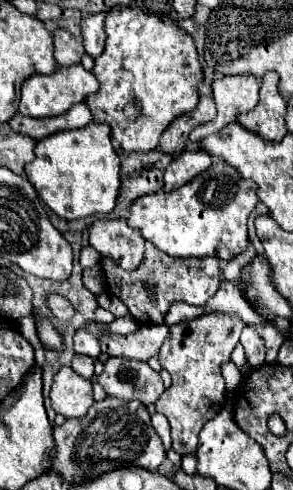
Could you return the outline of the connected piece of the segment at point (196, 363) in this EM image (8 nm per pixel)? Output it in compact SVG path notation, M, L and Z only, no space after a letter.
M220 312L202 314L190 322L170 326L158 358L162 368L170 372L172 386L156 400L156 412L168 418L172 428L172 448L182 456L196 454L202 426L222 408L226 384L220 374L220 364L230 360L230 354L238 344L244 326L246 324L238 320L238 316L226 316Z

